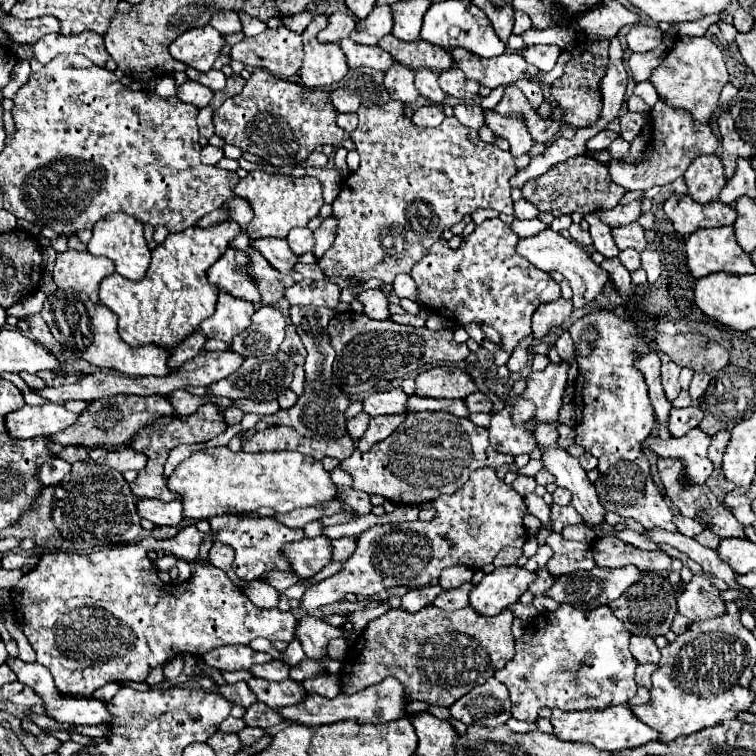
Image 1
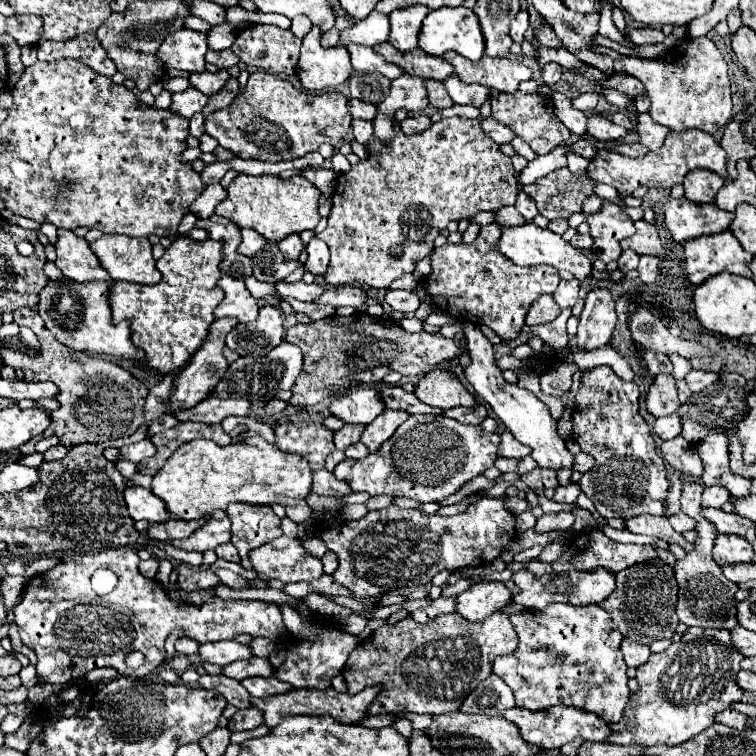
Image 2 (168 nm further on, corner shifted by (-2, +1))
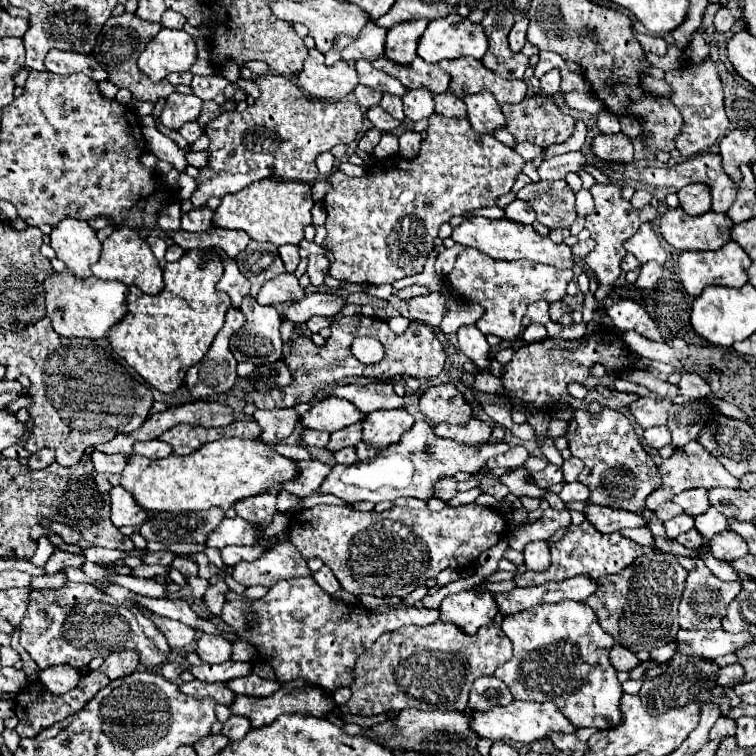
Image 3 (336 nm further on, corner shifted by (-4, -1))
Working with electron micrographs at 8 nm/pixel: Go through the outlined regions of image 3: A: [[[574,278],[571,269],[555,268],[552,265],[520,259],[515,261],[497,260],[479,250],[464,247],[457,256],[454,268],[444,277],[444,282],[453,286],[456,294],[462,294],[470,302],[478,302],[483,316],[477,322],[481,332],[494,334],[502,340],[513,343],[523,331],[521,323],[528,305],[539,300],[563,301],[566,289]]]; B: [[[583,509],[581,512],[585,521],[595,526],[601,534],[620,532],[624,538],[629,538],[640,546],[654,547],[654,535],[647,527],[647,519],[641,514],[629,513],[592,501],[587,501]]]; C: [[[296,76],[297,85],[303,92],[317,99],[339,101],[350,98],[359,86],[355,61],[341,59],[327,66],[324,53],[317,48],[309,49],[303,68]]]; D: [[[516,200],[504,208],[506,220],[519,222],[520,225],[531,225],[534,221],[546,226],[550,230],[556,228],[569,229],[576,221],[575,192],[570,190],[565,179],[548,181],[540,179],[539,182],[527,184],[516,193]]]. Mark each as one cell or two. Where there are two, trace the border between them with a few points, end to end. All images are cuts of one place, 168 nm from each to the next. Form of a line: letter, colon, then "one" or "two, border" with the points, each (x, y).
A: one
B: two, border (646, 526), (623, 527), (619, 531)
C: one
D: two, border (517, 199), (522, 199), (532, 209), (536, 219)

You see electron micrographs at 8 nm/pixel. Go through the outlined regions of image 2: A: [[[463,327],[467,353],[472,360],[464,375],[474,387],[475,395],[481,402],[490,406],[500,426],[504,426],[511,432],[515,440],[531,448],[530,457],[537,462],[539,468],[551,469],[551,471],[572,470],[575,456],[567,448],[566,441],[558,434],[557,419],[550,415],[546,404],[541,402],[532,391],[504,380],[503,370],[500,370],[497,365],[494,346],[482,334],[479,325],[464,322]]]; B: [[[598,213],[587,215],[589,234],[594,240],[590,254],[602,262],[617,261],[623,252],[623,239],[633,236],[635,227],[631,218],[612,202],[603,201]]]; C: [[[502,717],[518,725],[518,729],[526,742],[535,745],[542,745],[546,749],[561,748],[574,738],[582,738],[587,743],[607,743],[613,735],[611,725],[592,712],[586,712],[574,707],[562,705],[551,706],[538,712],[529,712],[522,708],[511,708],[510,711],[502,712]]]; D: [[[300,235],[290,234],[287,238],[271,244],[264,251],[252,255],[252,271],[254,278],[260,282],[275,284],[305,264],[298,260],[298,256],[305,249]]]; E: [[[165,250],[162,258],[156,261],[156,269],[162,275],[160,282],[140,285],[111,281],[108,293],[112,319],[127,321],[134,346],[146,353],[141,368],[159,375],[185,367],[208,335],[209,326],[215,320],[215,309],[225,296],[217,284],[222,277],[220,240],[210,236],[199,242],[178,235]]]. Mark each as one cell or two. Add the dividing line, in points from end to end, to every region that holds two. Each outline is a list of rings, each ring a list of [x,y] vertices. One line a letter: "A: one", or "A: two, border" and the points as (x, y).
A: one
B: one
C: one
D: two, border (276, 244), (279, 251), (285, 257), (297, 259)
E: one

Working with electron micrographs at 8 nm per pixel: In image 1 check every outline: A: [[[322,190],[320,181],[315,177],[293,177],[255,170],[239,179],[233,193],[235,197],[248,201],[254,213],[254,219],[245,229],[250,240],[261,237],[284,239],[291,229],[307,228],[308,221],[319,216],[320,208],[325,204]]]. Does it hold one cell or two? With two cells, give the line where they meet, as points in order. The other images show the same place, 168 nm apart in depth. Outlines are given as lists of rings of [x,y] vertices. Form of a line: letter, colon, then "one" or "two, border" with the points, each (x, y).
A: one

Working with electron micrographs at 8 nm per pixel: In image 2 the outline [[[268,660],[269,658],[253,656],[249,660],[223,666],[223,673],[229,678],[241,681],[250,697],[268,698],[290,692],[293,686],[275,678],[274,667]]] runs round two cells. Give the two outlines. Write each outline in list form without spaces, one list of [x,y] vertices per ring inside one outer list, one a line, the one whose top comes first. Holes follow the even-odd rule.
[[[253,656],[249,660],[240,660],[223,666],[223,673],[239,681],[250,677],[269,678],[275,676],[275,670],[268,660],[269,658]]]
[[[275,676],[269,678],[250,677],[241,681],[242,686],[250,693],[250,697],[268,698],[278,694],[285,694],[293,689],[291,684],[278,680]]]

